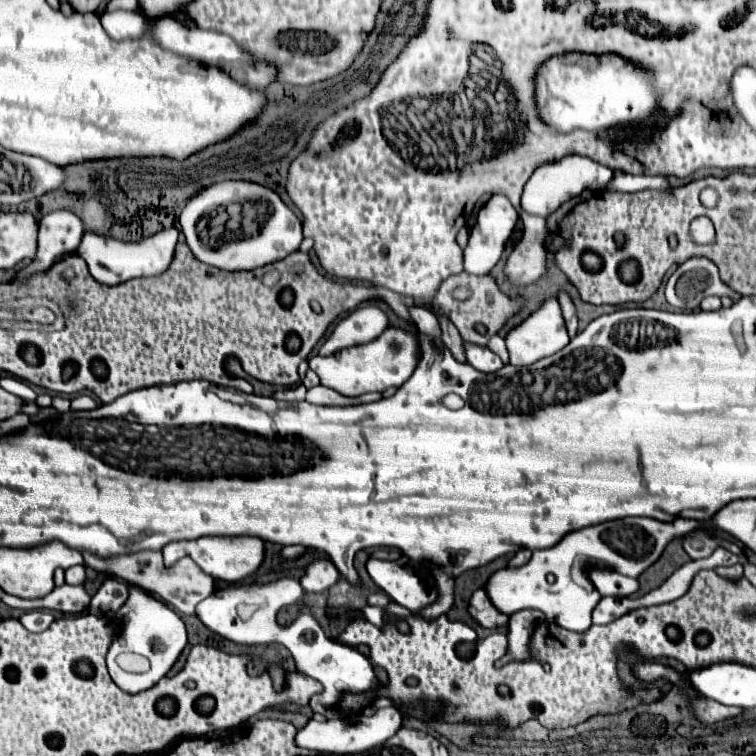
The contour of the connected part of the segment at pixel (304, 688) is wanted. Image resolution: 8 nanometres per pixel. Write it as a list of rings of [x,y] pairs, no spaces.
[[[288,673],[286,675],[286,687],[278,693],[278,705],[296,703],[300,707],[306,707],[308,699],[320,691],[322,691],[322,687],[314,679],[308,679],[300,673]]]

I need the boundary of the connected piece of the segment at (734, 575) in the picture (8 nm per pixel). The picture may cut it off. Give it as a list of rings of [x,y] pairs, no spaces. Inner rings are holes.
[[[716,567],[716,573],[724,579],[730,579],[730,581],[740,581],[742,579],[742,567]]]

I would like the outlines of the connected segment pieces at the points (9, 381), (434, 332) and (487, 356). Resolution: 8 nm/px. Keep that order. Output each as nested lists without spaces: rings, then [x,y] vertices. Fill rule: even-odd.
[[[6,377],[6,389],[8,389],[12,395],[16,395],[16,397],[20,397],[20,399],[24,399],[24,401],[36,401],[36,393],[34,393],[24,381],[20,381],[20,379]]]
[[[410,307],[409,312],[420,333],[430,335],[434,338],[440,338],[440,324],[432,312],[420,307]]]
[[[464,343],[464,349],[466,349],[468,363],[472,367],[476,367],[478,371],[494,373],[496,369],[502,369],[502,361],[496,359],[496,355],[490,349],[486,349],[486,347],[468,347],[466,343]]]

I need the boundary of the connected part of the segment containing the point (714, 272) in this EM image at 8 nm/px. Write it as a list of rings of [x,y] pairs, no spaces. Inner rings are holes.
[[[692,257],[678,265],[676,273],[672,273],[666,283],[666,301],[678,309],[696,311],[700,301],[708,295],[740,299],[738,293],[722,283],[716,265],[704,257]]]

